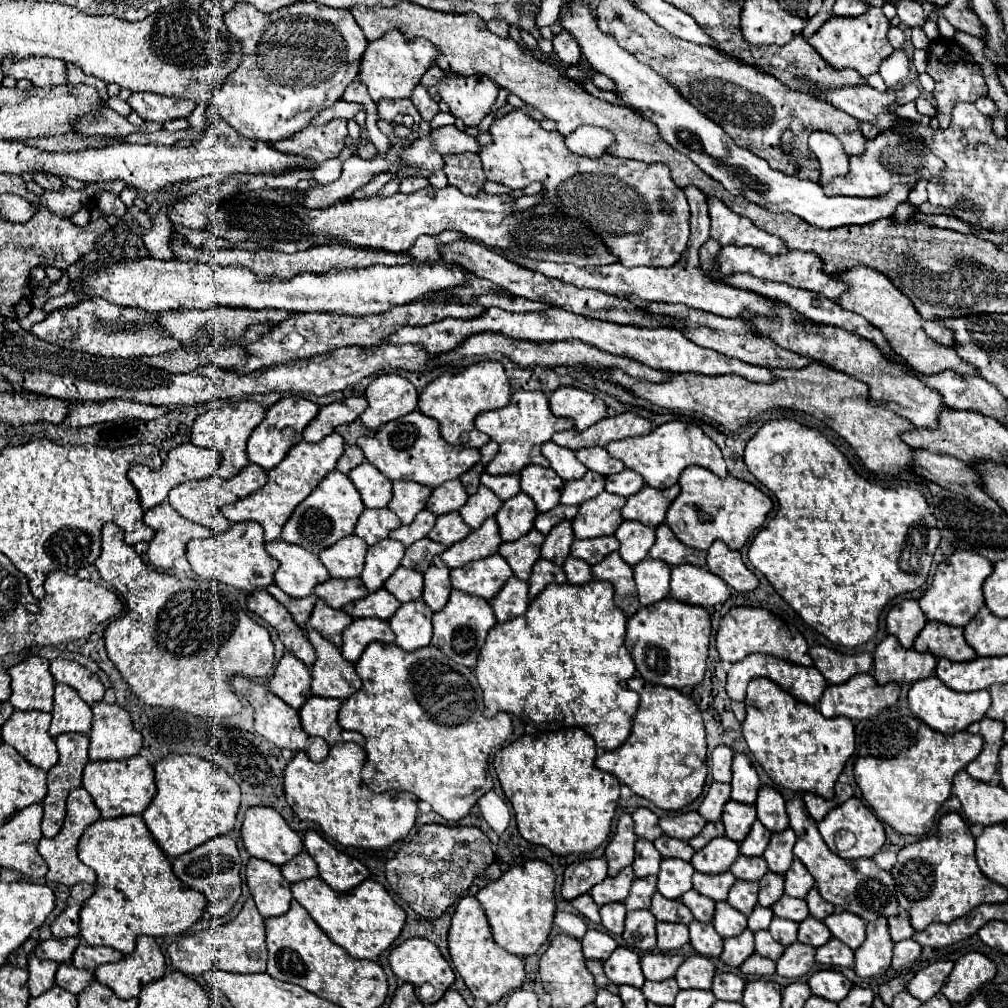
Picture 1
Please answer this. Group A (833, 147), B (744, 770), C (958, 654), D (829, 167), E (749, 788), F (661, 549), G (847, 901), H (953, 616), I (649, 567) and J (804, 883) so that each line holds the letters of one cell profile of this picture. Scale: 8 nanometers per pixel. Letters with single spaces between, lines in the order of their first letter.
A D
B E
C
F
G
H
I
J

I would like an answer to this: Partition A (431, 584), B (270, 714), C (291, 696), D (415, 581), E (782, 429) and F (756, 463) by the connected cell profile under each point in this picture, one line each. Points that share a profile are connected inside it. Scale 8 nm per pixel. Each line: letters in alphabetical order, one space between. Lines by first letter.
A
B
C
D
E F

